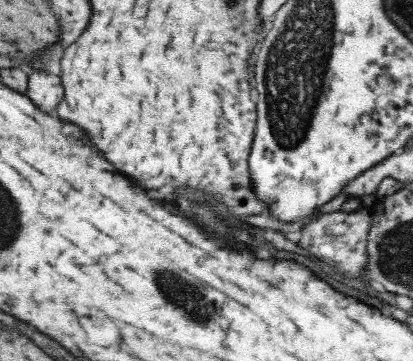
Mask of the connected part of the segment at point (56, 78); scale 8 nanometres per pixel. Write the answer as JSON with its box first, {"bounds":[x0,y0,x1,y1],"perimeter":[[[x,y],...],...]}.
{"bounds":[27,71,65,112],"perimeter":[[[32,71],[28,79],[27,96],[45,112],[57,111],[65,97],[65,86],[60,74]]]}

